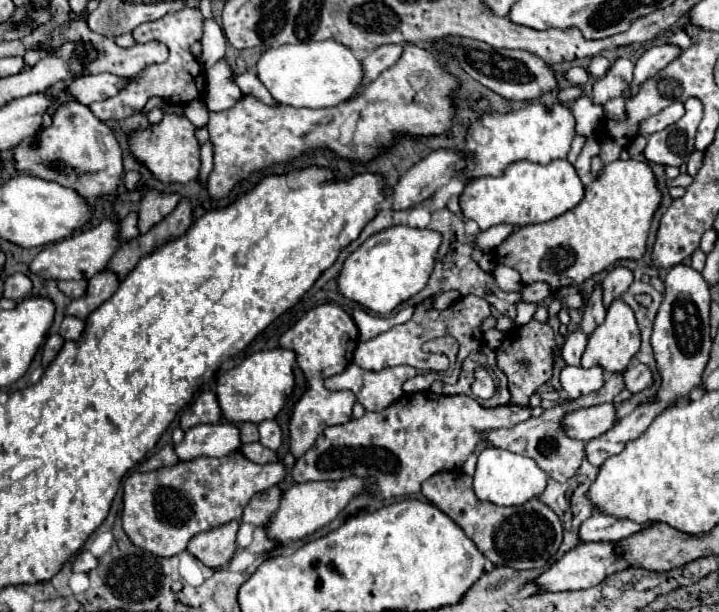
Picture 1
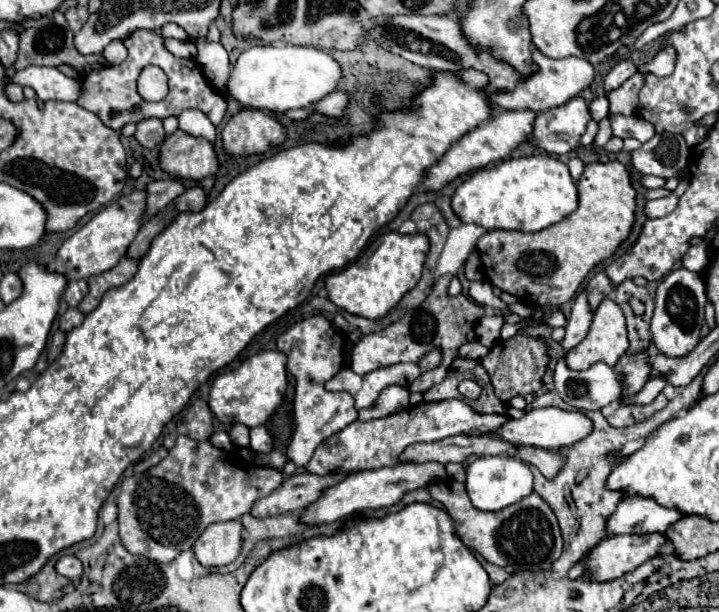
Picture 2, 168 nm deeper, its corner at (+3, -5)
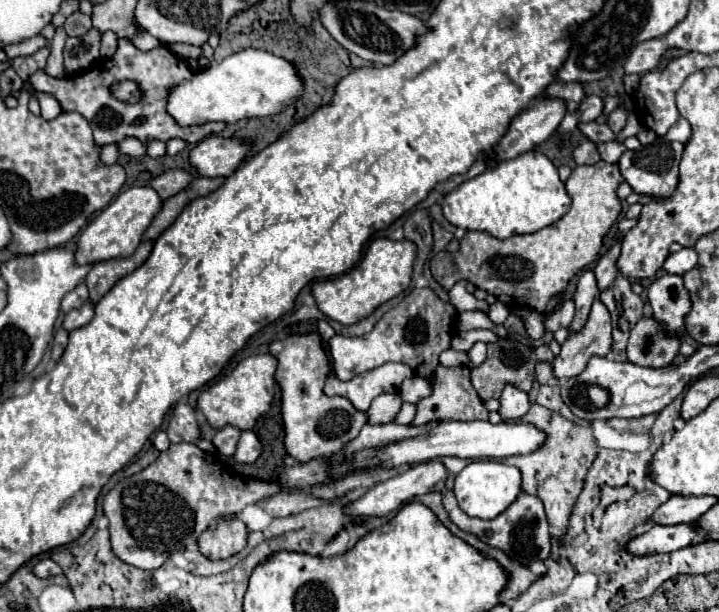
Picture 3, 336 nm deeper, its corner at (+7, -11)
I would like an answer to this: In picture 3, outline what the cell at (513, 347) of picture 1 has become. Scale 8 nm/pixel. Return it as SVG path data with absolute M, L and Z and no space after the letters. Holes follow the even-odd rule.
M501 339L497 343L489 343L489 353L485 363L479 365L477 369L471 369L471 381L483 401L499 399L505 385L513 385L521 391L529 391L533 383L533 367L535 367L535 355L531 353L529 347L525 347L519 341Z

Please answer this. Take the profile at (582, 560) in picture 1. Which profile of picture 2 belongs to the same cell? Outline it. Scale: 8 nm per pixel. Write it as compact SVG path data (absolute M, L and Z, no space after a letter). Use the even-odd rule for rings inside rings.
M665 533L607 537L589 551L589 573L595 581L617 579L655 557L667 541Z

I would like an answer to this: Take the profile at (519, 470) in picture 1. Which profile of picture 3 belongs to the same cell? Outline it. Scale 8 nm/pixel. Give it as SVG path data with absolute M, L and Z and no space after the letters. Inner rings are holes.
M473 461L455 477L453 491L457 495L459 507L469 517L495 519L521 493L521 471L517 471L517 467L501 463L501 461Z

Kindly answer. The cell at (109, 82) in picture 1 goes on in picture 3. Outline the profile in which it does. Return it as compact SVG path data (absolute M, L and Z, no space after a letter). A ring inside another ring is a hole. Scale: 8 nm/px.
M29 81L23 83L23 89L35 97L41 105L41 117L43 119L55 119L63 109L61 109L61 103L57 103L57 97L55 95L45 95L43 91L33 91L33 85Z

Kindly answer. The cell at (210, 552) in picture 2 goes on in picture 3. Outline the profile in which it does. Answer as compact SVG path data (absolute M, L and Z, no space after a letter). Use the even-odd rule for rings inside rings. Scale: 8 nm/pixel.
M221 519L199 537L199 551L211 561L229 559L245 549L247 527L241 519Z

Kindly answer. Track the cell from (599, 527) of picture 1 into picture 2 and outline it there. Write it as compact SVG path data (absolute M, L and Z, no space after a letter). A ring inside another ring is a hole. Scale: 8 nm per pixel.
M627 495L607 521L609 535L621 533L665 533L683 513L675 507L663 507L653 497Z

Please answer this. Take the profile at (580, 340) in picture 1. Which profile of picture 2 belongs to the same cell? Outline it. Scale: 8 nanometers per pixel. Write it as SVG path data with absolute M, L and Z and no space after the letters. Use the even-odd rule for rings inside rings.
M581 291L573 303L571 315L569 315L569 323L565 327L565 339L563 339L563 349L569 351L573 349L573 345L579 345L583 341L583 337L587 335L589 327L591 327L591 319L593 319L593 311L589 307L587 301L587 291Z

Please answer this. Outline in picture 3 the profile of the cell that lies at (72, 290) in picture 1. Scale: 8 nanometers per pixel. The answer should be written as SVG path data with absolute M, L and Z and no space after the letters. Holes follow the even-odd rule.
M79 283L73 291L69 291L69 293L63 297L63 301L61 301L61 311L63 311L63 313L69 313L69 311L81 307L81 305L87 301L87 297L89 297L89 293L87 293L85 283Z

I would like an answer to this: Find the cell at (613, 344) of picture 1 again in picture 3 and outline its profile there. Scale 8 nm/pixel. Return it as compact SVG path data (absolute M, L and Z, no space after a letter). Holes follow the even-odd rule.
M595 299L585 329L567 337L561 345L559 357L553 361L555 377L577 377L587 367L591 357L605 357L611 351L611 345L611 315L607 307Z

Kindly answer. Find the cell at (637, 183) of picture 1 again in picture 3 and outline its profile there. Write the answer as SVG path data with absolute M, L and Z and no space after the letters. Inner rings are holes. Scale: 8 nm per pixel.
M605 161L575 167L565 183L573 203L569 213L557 223L537 233L513 235L509 239L497 239L483 231L469 231L461 239L461 249L457 253L441 251L431 259L433 277L445 289L451 289L459 279L469 279L477 289L495 295L507 307L527 307L543 313L547 303L567 289L571 277L599 257L603 239L621 213L621 201L617 197L617 185L621 181L619 167Z

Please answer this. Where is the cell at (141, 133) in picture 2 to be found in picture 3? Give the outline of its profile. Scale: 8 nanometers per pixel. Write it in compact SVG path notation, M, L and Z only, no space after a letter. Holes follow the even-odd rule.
M123 139L119 143L119 151L127 153L131 157L143 157L143 155L147 155L147 145L141 143L139 139Z

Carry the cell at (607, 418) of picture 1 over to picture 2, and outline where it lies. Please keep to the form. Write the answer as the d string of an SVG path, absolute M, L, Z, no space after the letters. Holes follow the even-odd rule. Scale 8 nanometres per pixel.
M545 407L545 409L527 409L521 419L509 419L495 431L479 431L473 429L465 433L469 437L497 437L501 441L507 441L515 447L527 445L527 447L541 447L541 449L559 449L565 445L575 445L577 441L585 439L589 435L589 419L579 411L563 411L557 407Z

